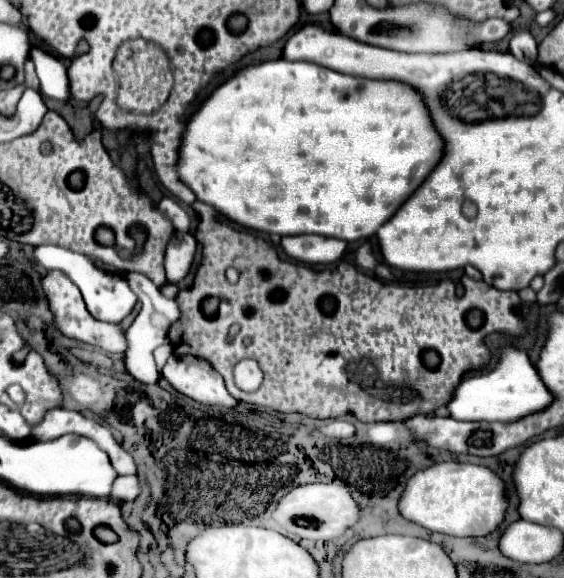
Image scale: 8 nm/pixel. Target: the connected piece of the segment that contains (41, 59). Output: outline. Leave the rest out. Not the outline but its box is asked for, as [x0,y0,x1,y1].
[30,46,70,100]

